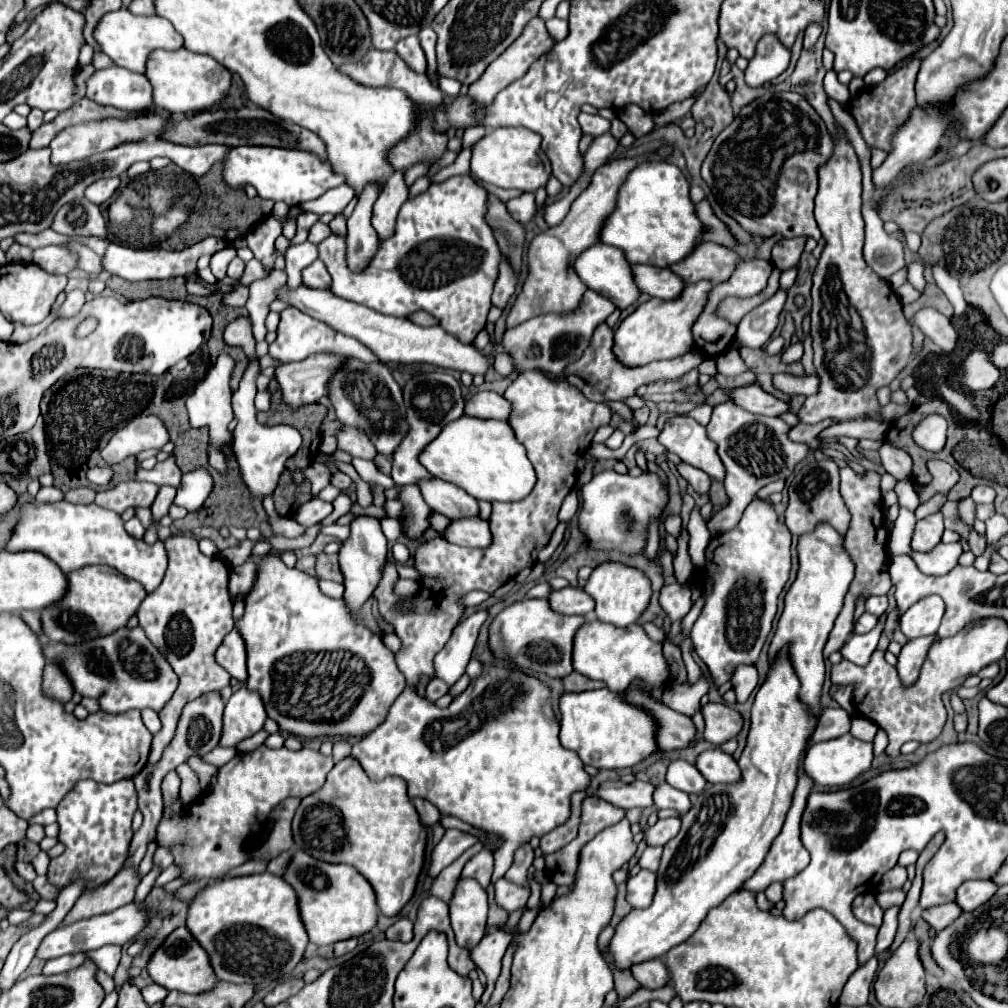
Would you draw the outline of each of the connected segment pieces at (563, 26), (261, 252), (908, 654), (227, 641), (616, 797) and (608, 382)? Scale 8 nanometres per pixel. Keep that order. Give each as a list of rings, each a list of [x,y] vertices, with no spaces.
[[[558,17],[548,19],[548,21],[546,21],[546,29],[548,29],[548,33],[552,35],[552,39],[562,41],[562,39],[568,35],[568,21],[558,19]]]
[[[272,215],[266,217],[266,219],[262,219],[260,223],[256,223],[250,229],[250,233],[246,235],[248,247],[254,253],[254,259],[258,259],[268,273],[274,269],[274,261],[276,261],[274,241],[276,241],[278,235],[282,235],[282,225]]]
[[[920,637],[920,639],[912,639],[908,645],[902,647],[902,653],[898,655],[898,677],[902,681],[902,687],[910,687],[912,683],[916,683],[920,667],[926,659],[928,647],[936,641],[938,637]]]
[[[230,631],[216,649],[216,661],[238,681],[246,681],[246,651],[244,641],[236,631]]]
[[[604,781],[600,783],[596,797],[622,809],[632,809],[632,807],[652,809],[654,807],[652,791],[654,791],[654,785],[644,783],[644,781],[634,781],[630,785],[622,781]]]
[[[602,323],[594,337],[592,337],[592,343],[588,347],[588,351],[584,351],[582,359],[578,359],[572,367],[566,369],[564,377],[568,383],[576,385],[590,401],[598,401],[598,403],[606,403],[606,401],[624,401],[626,397],[634,395],[636,389],[640,385],[646,385],[654,379],[676,379],[676,377],[682,377],[684,373],[688,373],[690,369],[696,369],[702,359],[700,355],[696,353],[686,353],[682,357],[674,357],[672,361],[654,361],[654,363],[648,363],[644,367],[628,367],[624,363],[620,363],[612,351],[614,347],[614,331]]]

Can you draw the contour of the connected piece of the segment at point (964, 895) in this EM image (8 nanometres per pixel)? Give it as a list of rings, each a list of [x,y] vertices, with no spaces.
[[[990,879],[988,881],[964,881],[956,891],[956,903],[962,911],[972,911],[984,905],[992,897],[992,891],[996,891],[996,885]]]

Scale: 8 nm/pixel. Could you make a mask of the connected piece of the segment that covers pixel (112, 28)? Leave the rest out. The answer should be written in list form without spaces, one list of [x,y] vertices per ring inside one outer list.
[[[128,9],[110,11],[100,17],[100,21],[94,27],[94,39],[100,45],[100,49],[118,65],[136,73],[144,73],[144,61],[154,49],[166,49],[176,51],[182,47],[182,39],[176,33],[176,29],[158,15],[132,15]]]

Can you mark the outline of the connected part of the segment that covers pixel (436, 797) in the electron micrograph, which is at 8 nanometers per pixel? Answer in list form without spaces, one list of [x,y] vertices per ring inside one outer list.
[[[484,667],[484,675],[476,681],[472,681],[468,685],[468,689],[458,695],[450,707],[446,709],[440,709],[436,707],[434,703],[430,703],[428,699],[424,699],[422,695],[418,695],[418,689],[416,687],[404,687],[404,691],[398,695],[398,699],[392,703],[386,719],[372,731],[368,733],[364,739],[358,739],[352,747],[352,757],[360,761],[360,765],[364,767],[366,775],[372,779],[372,781],[382,781],[384,777],[388,775],[396,775],[396,777],[402,777],[406,781],[406,787],[408,787],[408,797],[414,799],[414,797],[422,797],[426,801],[430,801],[434,807],[438,807],[440,815],[452,815],[452,817],[458,817],[470,825],[478,825],[478,829],[484,829],[484,831],[492,831],[492,833],[498,833],[504,837],[504,845],[494,853],[494,873],[492,873],[492,881],[490,885],[494,885],[500,877],[504,877],[504,873],[508,871],[508,867],[512,865],[512,857],[514,857],[514,851],[522,845],[522,843],[528,843],[532,835],[540,837],[540,835],[546,835],[548,831],[552,831],[556,825],[564,823],[564,819],[568,819],[570,815],[570,795],[574,791],[586,791],[588,785],[590,785],[590,777],[588,773],[582,769],[584,763],[580,763],[580,757],[574,753],[574,751],[568,751],[560,745],[558,741],[558,721],[552,713],[552,705],[550,705],[550,689],[538,681],[536,677],[530,677],[530,675],[524,675],[522,671],[510,671],[510,669],[504,669],[504,667]]]

